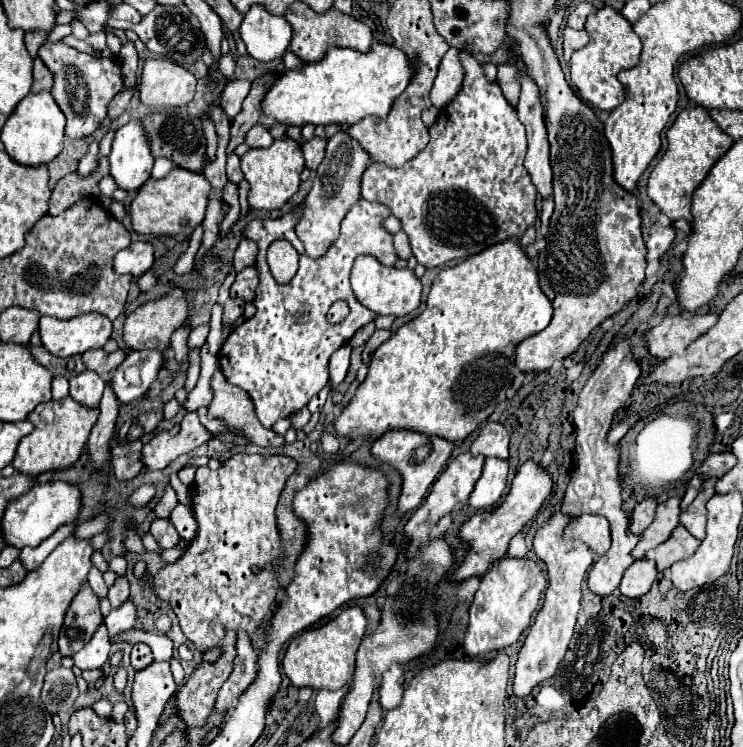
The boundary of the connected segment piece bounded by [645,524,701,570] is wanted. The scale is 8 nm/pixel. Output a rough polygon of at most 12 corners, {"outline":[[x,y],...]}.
{"outline":[[679,524],[669,540],[649,550],[645,558],[657,570],[689,558],[699,540]]}

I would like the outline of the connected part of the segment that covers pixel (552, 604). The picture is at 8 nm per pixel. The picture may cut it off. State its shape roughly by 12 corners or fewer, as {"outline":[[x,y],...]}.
{"outline":[[557,504],[537,530],[545,604],[515,664],[513,692],[555,676],[575,632],[593,552],[561,538]]}

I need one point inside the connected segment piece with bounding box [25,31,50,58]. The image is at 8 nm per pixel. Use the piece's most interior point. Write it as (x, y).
(33, 40)

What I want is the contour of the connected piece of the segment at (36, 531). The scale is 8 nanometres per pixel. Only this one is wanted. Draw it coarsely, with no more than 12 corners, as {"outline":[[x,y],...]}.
{"outline":[[69,482],[37,484],[3,516],[7,544],[39,546],[81,514]]}

